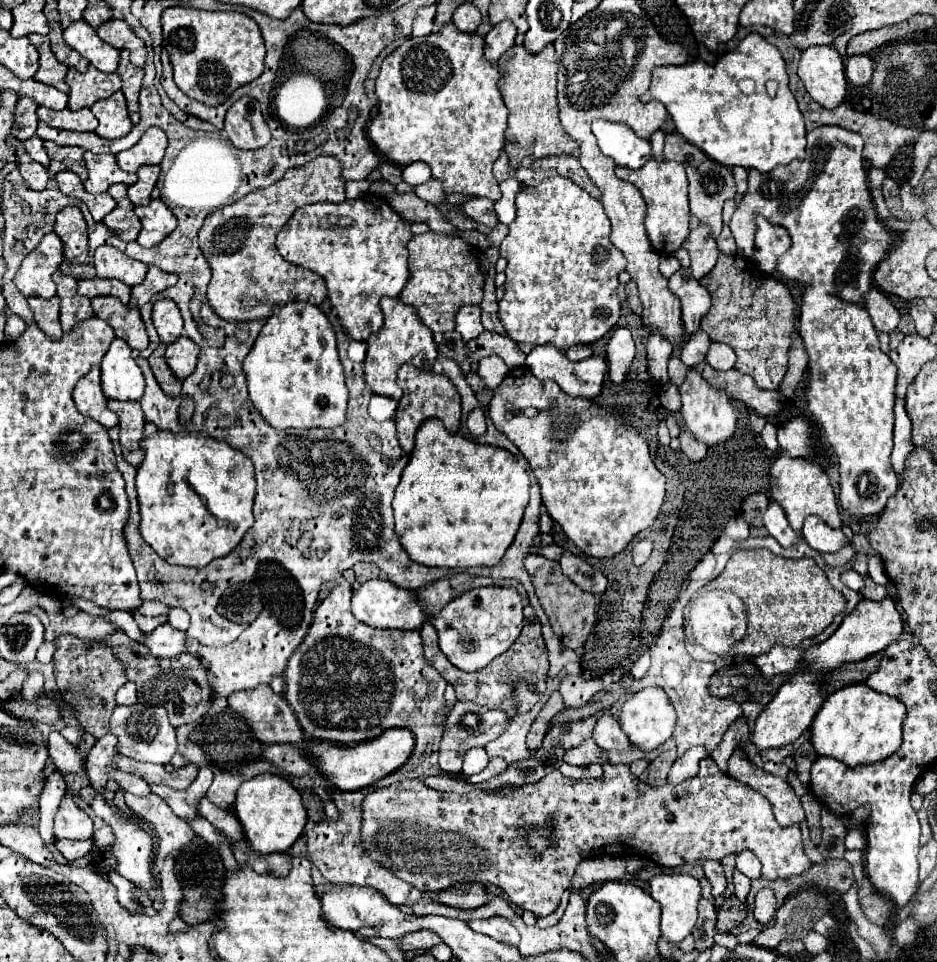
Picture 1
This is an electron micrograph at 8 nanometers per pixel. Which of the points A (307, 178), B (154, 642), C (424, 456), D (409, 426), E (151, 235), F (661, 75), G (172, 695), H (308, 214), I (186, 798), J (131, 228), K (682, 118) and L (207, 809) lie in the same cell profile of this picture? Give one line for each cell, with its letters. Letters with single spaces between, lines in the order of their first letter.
A
B
C
D
E
F K
G
H
I
J
L

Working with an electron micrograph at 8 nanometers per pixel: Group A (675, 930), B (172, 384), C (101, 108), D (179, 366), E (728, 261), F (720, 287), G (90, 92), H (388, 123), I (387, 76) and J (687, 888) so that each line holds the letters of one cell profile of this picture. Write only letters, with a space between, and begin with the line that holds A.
A J
B
C
D
E F
G
H I

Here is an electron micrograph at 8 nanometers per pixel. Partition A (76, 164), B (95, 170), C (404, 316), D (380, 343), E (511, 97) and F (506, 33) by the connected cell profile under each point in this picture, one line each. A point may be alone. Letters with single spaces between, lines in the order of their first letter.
A
B
C D
E
F

